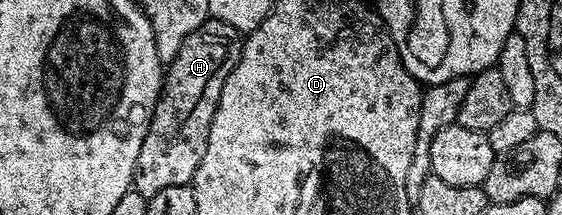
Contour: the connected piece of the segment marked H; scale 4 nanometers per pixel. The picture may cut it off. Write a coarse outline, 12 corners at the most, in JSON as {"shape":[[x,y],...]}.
{"shape":[[209,18],[166,65],[134,191],[194,181],[244,37]]}

